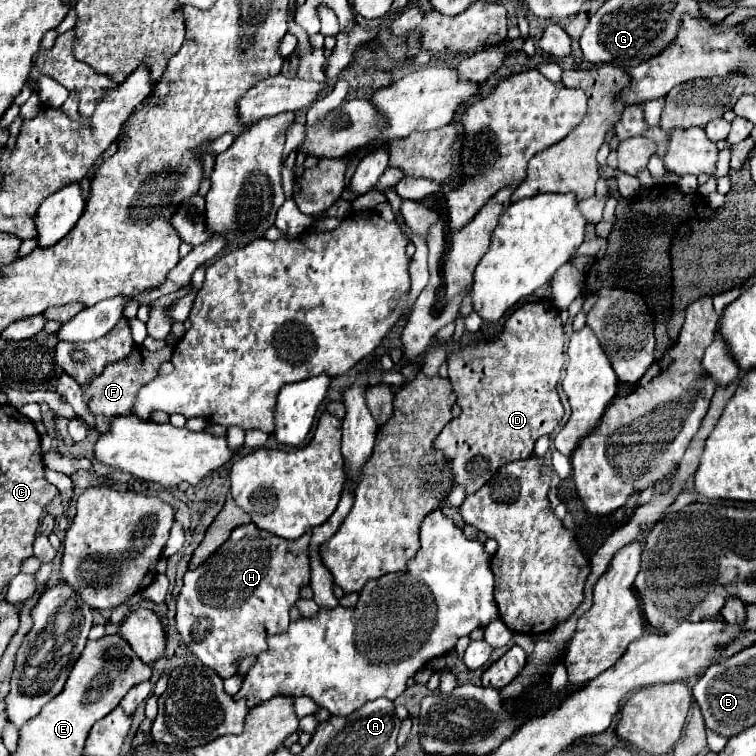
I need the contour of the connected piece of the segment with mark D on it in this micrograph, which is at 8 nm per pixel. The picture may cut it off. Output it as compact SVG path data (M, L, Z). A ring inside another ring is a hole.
M528 302L516 308L506 320L504 332L498 336L498 340L490 344L470 342L470 346L450 352L448 378L452 382L452 392L456 394L456 404L462 408L462 414L450 420L446 428L436 436L434 448L444 452L446 466L452 470L452 486L462 486L466 496L476 494L502 464L532 456L534 442L540 436L554 432L564 416L564 408L556 392L562 364L562 320L558 310L548 302Z

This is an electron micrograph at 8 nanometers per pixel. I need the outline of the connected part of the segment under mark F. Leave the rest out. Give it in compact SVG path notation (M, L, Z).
M136 346L132 350L132 356L126 356L120 362L112 362L106 364L104 372L100 376L96 376L84 390L84 402L90 408L90 412L96 418L96 430L98 432L106 432L110 426L110 420L114 416L122 416L122 414L130 414L132 412L132 404L136 402L138 390L142 386L146 386L150 380L154 380L160 372L160 364L164 360L172 358L172 348L164 346L158 352L148 352L144 346Z

